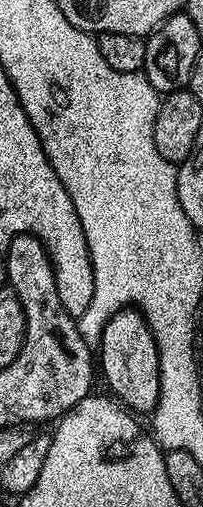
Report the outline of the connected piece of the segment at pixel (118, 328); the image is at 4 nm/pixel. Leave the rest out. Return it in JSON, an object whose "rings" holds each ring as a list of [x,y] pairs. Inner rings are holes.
{"rings":[[[129,307],[114,314],[105,324],[98,350],[98,366],[111,389],[108,390],[127,409],[151,413],[159,400],[159,350],[141,312]]]}

